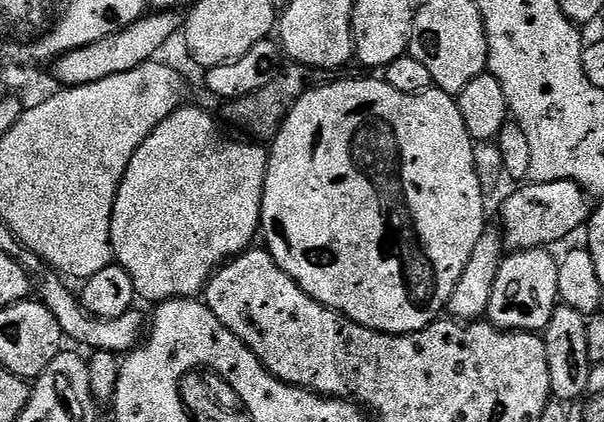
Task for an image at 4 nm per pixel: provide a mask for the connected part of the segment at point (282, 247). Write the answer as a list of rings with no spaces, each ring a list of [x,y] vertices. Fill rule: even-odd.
[[[346,77],[339,78],[336,83],[328,83],[325,87],[314,87],[297,97],[299,99],[287,113],[274,144],[268,147],[260,224],[260,239],[266,242],[264,250],[276,261],[281,271],[288,273],[288,277],[292,277],[292,281],[296,281],[296,285],[308,293],[308,297],[337,311],[339,315],[345,315],[353,323],[389,335],[407,335],[424,329],[439,318],[437,315],[441,311],[447,310],[452,289],[456,289],[456,281],[460,281],[460,273],[464,273],[464,265],[468,265],[468,257],[472,257],[476,241],[480,241],[483,231],[488,227],[488,199],[482,194],[474,164],[475,140],[471,139],[468,129],[464,129],[464,117],[460,117],[457,98],[447,91],[437,89],[422,91],[419,95],[396,93],[396,89],[392,89],[392,85],[381,78]]]

